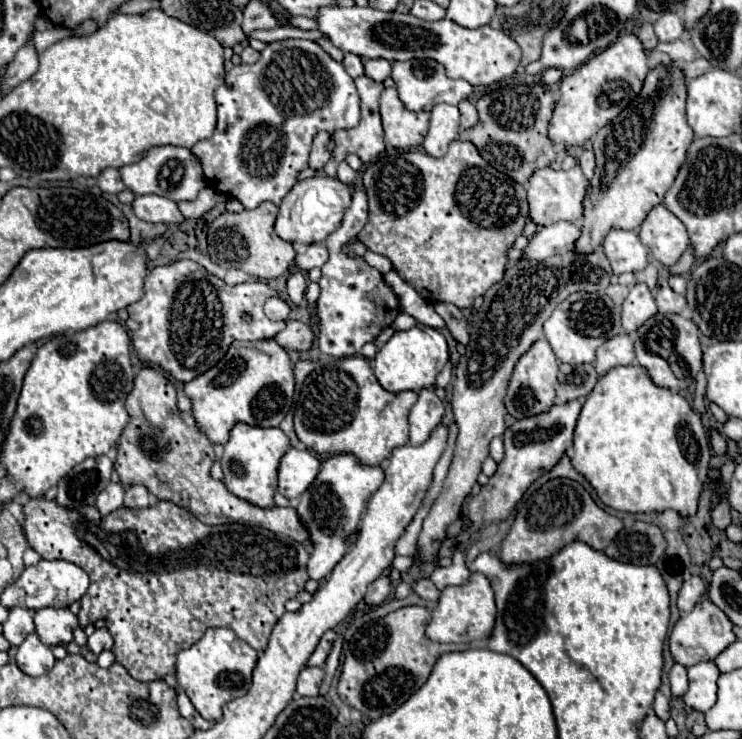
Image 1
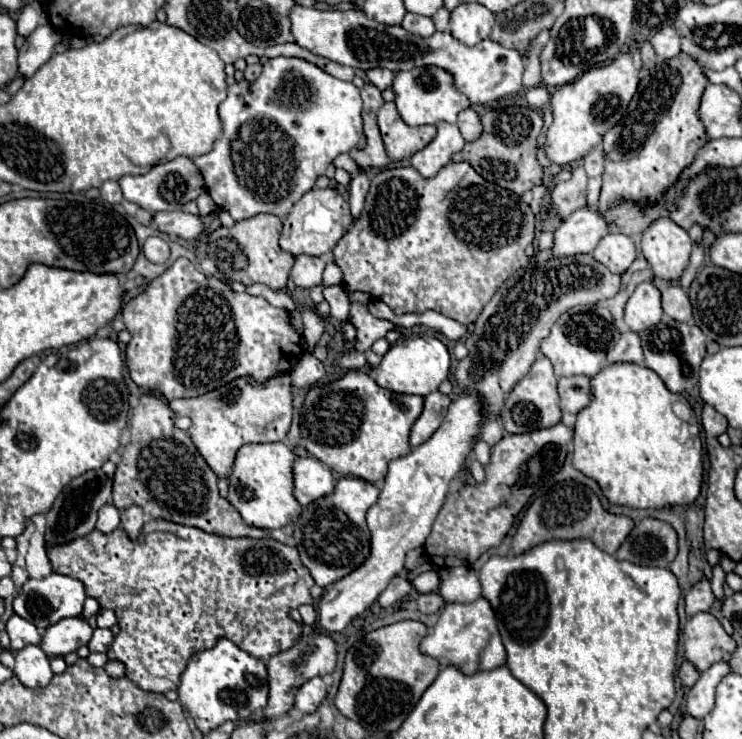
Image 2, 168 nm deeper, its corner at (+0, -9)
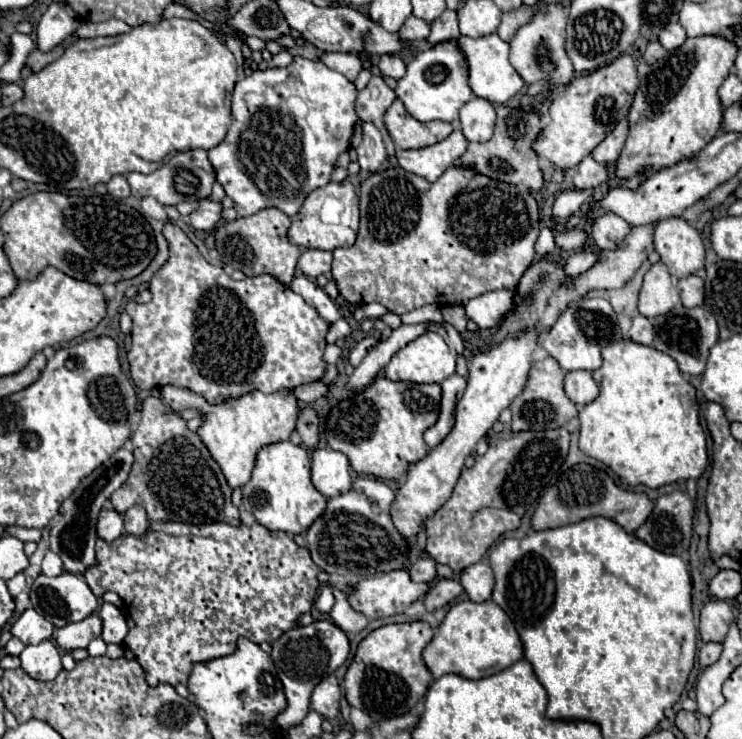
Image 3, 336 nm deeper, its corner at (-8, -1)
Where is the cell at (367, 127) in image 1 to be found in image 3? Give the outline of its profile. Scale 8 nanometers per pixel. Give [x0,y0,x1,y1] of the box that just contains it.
[356,75,396,157]

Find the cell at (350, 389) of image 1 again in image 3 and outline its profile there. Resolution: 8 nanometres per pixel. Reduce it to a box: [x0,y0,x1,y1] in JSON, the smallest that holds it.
[326,375,440,481]

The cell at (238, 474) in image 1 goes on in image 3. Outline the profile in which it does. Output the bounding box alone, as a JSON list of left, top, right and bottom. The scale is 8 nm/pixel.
[242,441,326,535]

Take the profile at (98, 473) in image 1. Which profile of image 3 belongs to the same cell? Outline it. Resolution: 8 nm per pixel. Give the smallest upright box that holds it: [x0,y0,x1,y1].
[50,449,134,573]

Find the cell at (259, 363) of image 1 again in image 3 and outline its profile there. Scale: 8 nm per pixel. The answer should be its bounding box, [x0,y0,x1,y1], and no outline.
[160,385,298,489]

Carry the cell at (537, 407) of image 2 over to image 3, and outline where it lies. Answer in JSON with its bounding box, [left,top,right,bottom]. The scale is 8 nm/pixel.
[512,357,578,431]

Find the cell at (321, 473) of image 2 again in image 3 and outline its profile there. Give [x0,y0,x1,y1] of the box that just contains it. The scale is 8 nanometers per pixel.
[312,449,352,497]

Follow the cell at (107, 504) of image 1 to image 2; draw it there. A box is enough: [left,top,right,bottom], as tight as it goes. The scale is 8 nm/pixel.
[96,505,120,533]

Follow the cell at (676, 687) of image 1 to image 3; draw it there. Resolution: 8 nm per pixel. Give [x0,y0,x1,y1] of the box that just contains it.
[698,643,722,667]

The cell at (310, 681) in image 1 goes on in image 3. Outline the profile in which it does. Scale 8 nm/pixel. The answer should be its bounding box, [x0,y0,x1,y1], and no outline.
[312,675,340,719]

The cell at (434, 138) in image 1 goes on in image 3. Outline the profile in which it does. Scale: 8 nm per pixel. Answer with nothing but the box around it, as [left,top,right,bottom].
[396,129,468,181]

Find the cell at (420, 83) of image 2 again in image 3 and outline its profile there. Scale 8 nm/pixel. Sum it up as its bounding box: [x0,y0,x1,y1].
[396,41,474,121]

